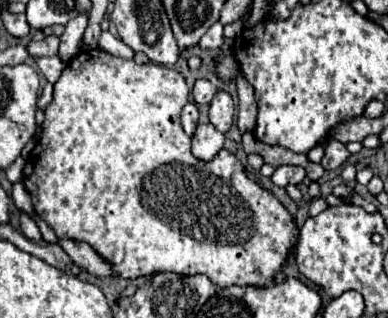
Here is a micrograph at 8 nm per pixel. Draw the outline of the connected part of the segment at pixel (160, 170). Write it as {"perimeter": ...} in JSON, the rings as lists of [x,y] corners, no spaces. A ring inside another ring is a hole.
{"perimeter":[[[102,49],[80,51],[74,59],[70,59],[60,79],[54,83],[52,103],[44,111],[46,117],[42,123],[42,135],[24,167],[24,187],[32,197],[34,211],[54,229],[58,239],[74,239],[88,243],[104,261],[112,265],[112,271],[124,279],[172,271],[180,275],[196,275],[196,273],[208,275],[208,279],[218,287],[264,285],[280,271],[280,267],[286,263],[290,247],[294,247],[296,243],[296,227],[292,223],[292,217],[276,197],[272,197],[256,181],[246,177],[242,163],[230,151],[222,149],[212,161],[200,161],[190,153],[190,137],[180,127],[180,111],[186,103],[188,103],[188,87],[178,71],[154,63],[138,65],[132,59],[114,57],[110,53],[104,53]]]}

